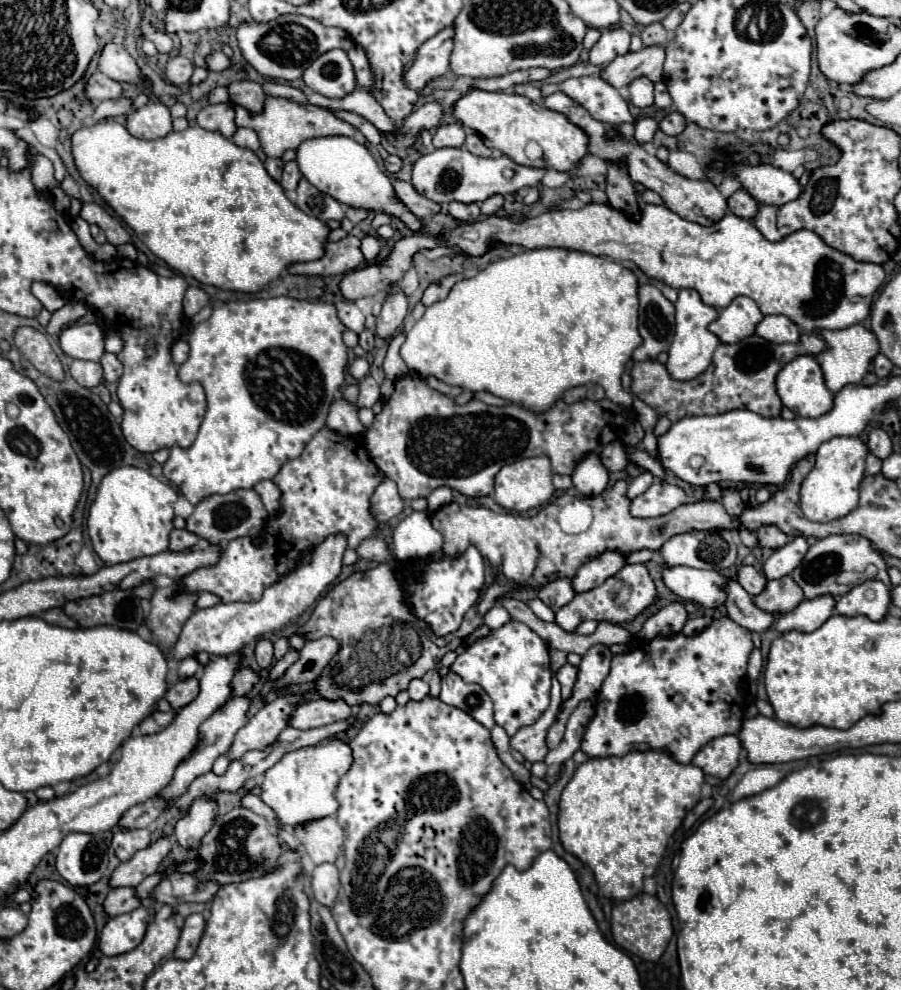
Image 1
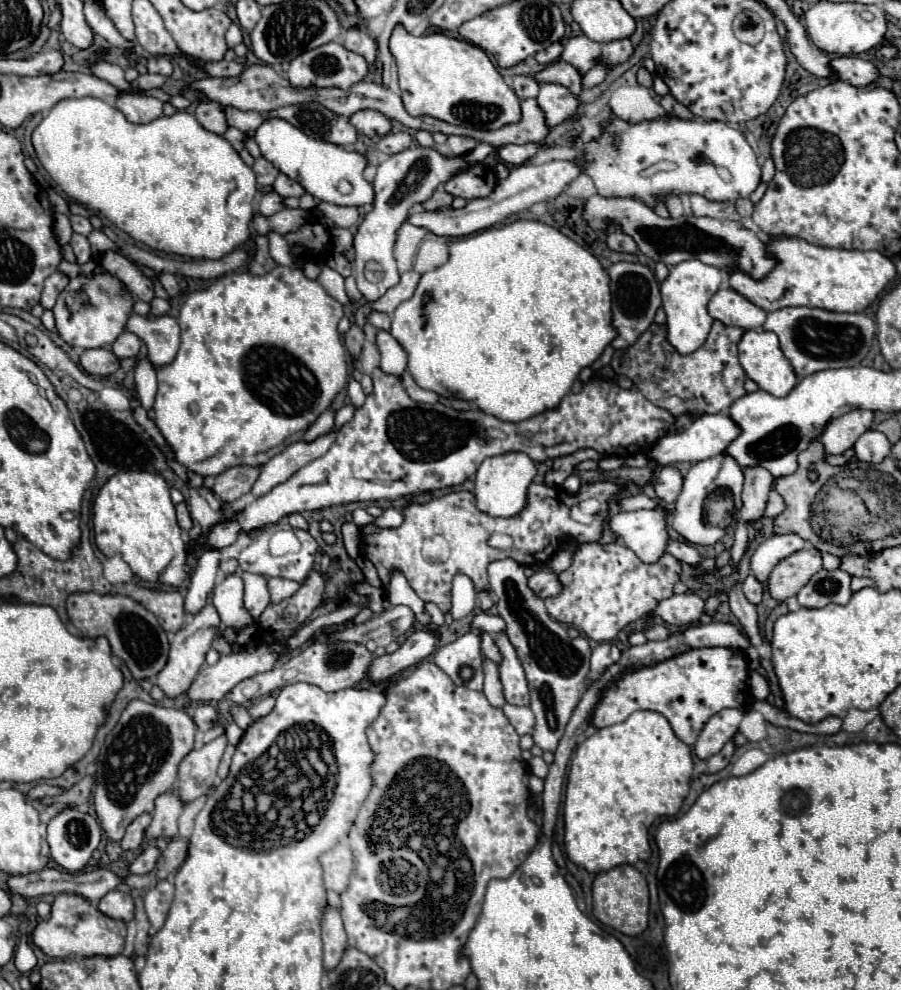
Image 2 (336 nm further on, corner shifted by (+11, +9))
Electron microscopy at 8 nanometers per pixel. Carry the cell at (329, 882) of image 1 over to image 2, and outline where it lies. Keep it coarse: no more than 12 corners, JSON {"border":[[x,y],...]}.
{"border":[[326,905],[322,917],[324,967],[338,965],[346,949],[340,911]]}

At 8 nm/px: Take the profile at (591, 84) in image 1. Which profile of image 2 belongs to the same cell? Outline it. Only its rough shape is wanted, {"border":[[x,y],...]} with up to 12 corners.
{"border":[[542,83],[538,105],[550,127],[578,111],[578,97],[564,85]]}

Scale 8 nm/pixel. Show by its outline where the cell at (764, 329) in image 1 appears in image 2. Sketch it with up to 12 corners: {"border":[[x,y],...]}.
{"border":[[772,311],[798,379],[860,365],[876,335],[864,313]]}

